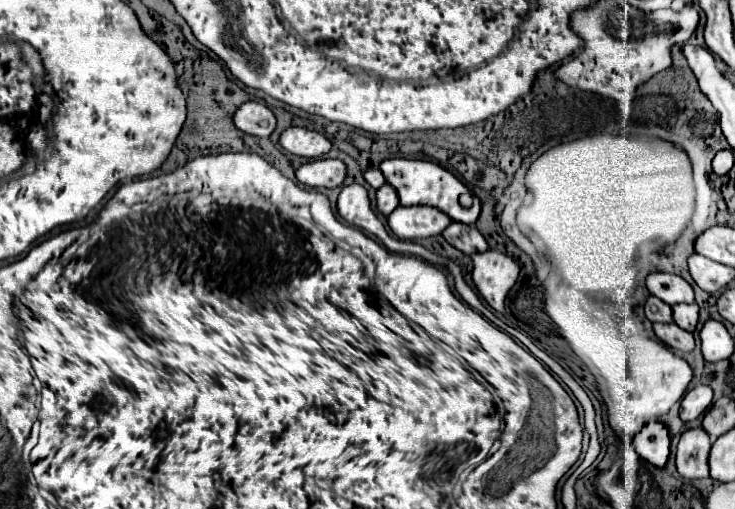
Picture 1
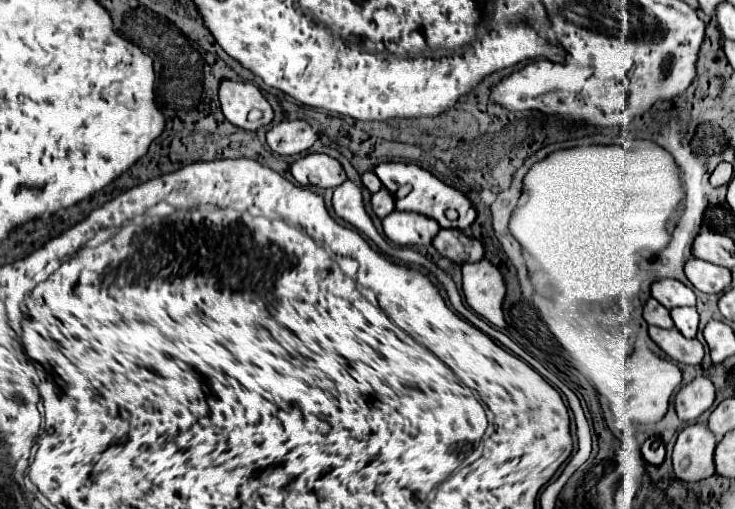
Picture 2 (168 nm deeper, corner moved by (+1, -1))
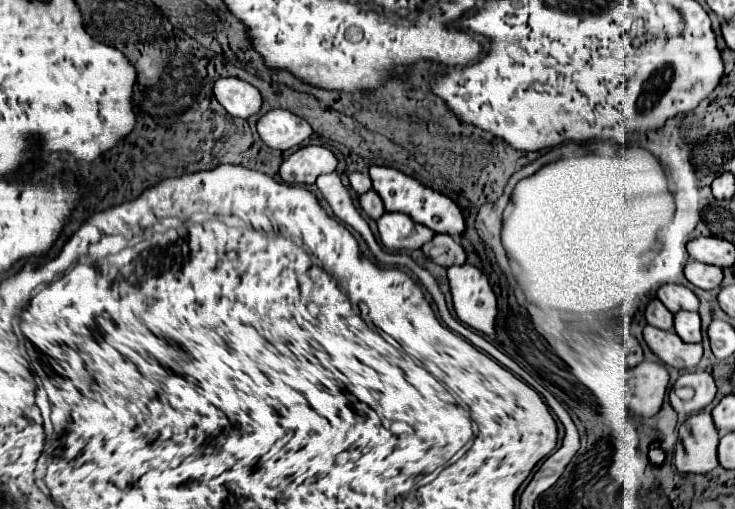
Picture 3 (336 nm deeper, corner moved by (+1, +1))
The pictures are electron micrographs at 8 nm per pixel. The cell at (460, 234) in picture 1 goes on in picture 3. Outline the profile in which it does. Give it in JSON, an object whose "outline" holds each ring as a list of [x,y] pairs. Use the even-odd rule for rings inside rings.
{"outline":[[[434,235],[432,241],[428,241],[422,247],[424,255],[430,257],[434,263],[442,267],[452,267],[452,265],[464,265],[466,253],[460,243],[456,243],[450,235]]]}

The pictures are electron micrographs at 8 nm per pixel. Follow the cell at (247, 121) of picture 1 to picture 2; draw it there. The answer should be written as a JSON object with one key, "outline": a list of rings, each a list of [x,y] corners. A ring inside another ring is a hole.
{"outline":[[[224,81],[220,85],[220,105],[224,111],[224,117],[246,131],[258,131],[260,127],[268,125],[274,119],[274,111],[270,103],[262,97],[260,89],[252,83],[234,83],[234,81]],[[252,109],[262,111],[260,121],[248,121],[248,113]]]}

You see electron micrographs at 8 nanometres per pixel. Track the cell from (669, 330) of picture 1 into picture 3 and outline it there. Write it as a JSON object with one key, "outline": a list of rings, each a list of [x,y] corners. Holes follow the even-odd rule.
{"outline":[[[646,325],[644,341],[652,349],[652,353],[668,367],[694,369],[702,359],[702,345],[688,345],[674,331],[660,331],[652,325]]]}

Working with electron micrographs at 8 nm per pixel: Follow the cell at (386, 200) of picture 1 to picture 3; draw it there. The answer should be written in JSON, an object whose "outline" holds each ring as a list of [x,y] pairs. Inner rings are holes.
{"outline":[[[374,189],[366,191],[364,195],[360,195],[358,203],[360,203],[360,209],[362,209],[370,219],[378,219],[378,217],[382,217],[382,213],[384,213],[382,199],[378,197],[378,193],[376,193]]]}

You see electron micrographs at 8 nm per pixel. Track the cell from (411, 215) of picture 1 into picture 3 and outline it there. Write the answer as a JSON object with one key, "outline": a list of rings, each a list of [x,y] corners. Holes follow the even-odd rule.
{"outline":[[[384,213],[378,221],[378,235],[386,249],[420,249],[424,243],[432,241],[434,233],[418,223],[412,223],[406,213]]]}

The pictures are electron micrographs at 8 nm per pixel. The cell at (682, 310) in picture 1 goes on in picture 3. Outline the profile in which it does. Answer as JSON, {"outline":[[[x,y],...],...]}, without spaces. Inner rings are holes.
{"outline":[[[680,311],[674,315],[674,329],[684,343],[700,343],[700,315],[690,311]]]}

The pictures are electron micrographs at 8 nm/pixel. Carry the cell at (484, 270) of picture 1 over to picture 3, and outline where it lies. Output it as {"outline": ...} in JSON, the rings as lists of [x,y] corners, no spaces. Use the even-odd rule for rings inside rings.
{"outline":[[[454,265],[448,269],[448,283],[456,317],[478,333],[494,337],[498,307],[486,275],[472,265]]]}

